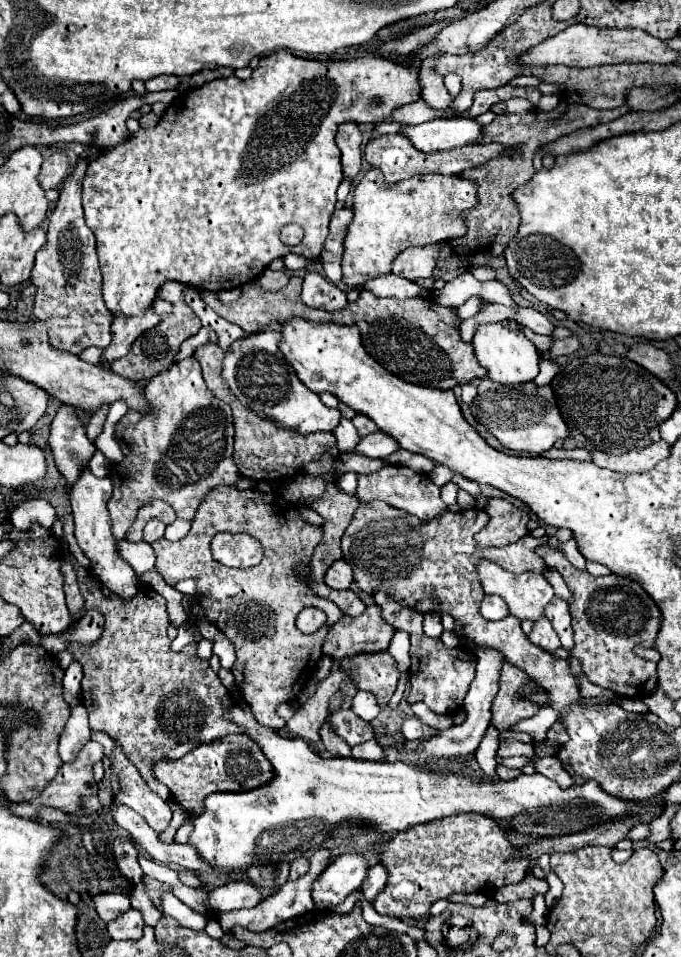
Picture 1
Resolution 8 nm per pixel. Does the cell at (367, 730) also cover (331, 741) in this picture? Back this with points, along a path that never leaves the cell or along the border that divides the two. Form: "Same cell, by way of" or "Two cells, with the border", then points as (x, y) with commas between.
Two cells, with the border (329, 719), (333, 731), (335, 731), (335, 733), (337, 733), (339, 737), (342, 737), (342, 740), (345, 740), (346, 744), (349, 744), (352, 748)

